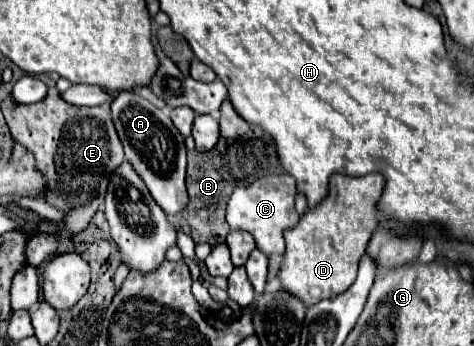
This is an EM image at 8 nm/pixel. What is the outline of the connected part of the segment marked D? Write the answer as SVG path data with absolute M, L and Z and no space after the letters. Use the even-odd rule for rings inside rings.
M372 172L360 178L332 174L326 198L300 216L300 222L284 230L286 254L280 270L282 288L302 298L308 306L334 294L342 294L358 272L360 256L366 252L368 240L378 228L378 200L384 190L384 176Z

